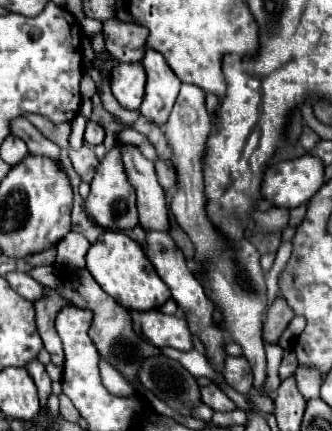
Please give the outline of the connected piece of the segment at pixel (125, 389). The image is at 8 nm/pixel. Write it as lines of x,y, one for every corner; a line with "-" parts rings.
104,360
100,362
100,372
102,372
102,382
104,382
104,386
112,392
112,394
136,394
134,390
132,390
132,386
124,380
124,378
120,378
120,374
114,370
114,368
110,368

